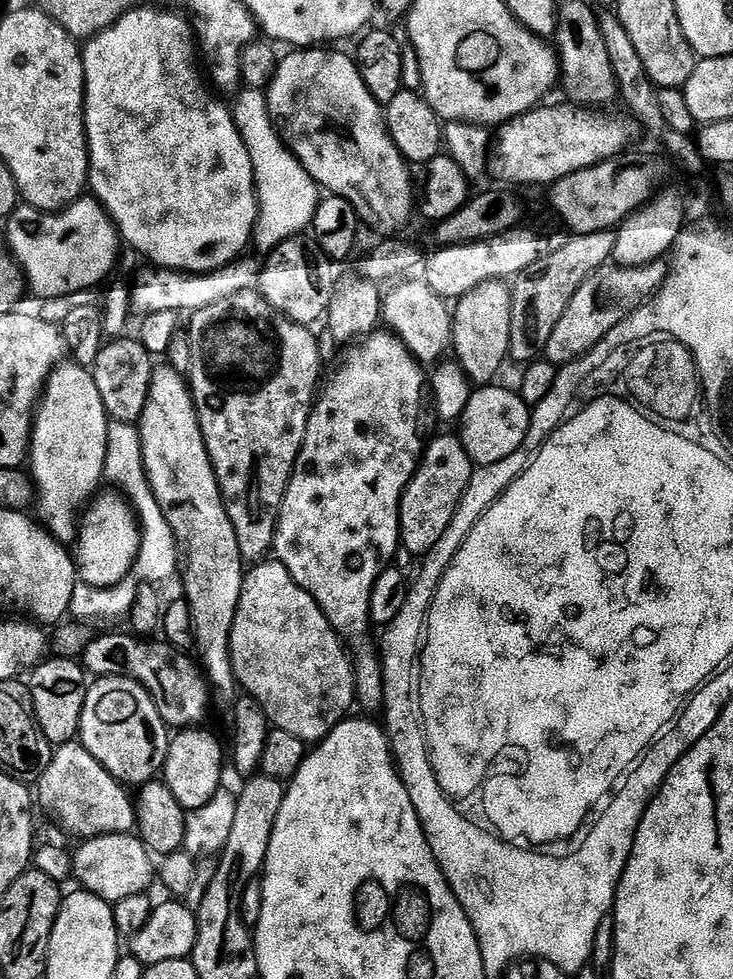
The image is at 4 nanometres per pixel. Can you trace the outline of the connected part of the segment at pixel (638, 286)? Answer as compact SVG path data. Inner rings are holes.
M660 258L639 266L609 262L591 272L570 298L570 304L566 306L562 318L558 318L550 338L543 346L542 352L548 363L563 366L579 360L616 324L624 324L627 316L643 300L651 301L664 283L666 264L663 263L665 261Z

